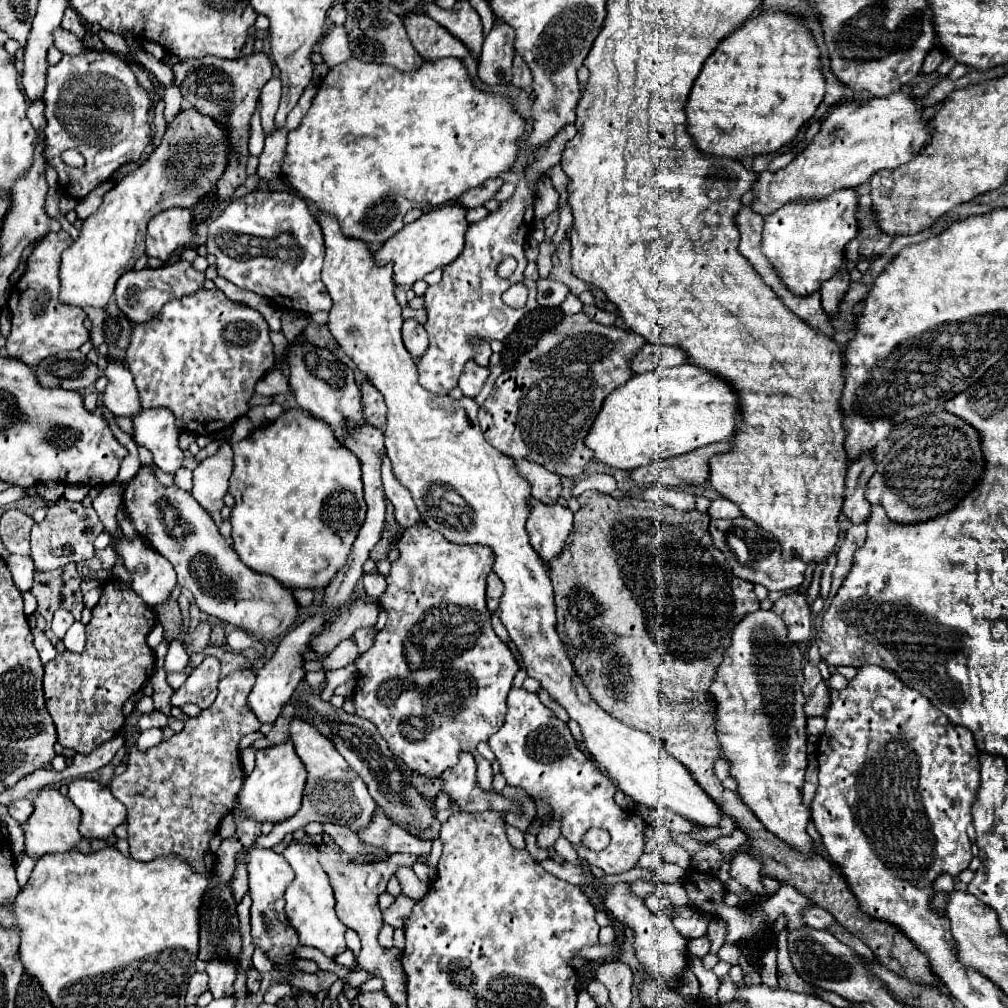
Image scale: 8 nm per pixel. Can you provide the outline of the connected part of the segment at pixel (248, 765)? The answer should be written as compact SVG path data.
M245 748L241 752L241 764L243 764L243 772L245 774L249 774L253 770L253 766L255 766L255 752L257 750L253 750L253 748Z

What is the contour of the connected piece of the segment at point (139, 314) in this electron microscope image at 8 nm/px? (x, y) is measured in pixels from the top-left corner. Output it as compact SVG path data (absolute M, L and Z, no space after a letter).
M171 262L165 264L161 268L143 268L143 270L129 270L127 274L123 274L117 282L115 288L115 296L117 296L117 306L127 314L127 318L131 322L147 322L151 320L169 300L173 298L183 298L187 294L193 294L197 290L203 288L203 280L205 274L193 270L193 266L189 262Z

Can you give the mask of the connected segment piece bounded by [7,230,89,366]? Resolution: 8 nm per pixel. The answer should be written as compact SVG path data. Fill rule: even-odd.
M65 230L51 232L39 240L33 254L27 258L27 270L15 284L9 296L11 312L11 334L7 338L7 354L25 362L27 366L39 364L43 358L65 350L79 350L81 344L89 340L89 332L83 326L87 314L81 308L71 308L59 304L59 264L61 252L73 244Z

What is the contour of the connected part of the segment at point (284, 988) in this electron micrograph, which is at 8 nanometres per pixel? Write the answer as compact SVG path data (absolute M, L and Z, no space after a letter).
M278 983L271 986L264 994L264 1001L268 1004L276 1004L278 1000L285 997L286 995L300 996L305 992L297 990L286 983Z

